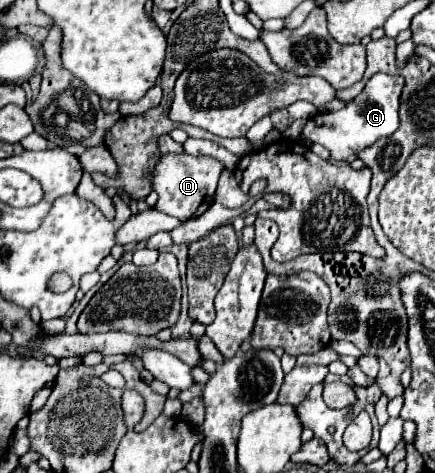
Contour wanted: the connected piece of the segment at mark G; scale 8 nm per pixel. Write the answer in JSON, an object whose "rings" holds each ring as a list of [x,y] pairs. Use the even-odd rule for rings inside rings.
{"rings":[[[382,72],[374,74],[368,80],[366,88],[350,104],[346,104],[338,112],[318,112],[316,116],[312,116],[306,122],[302,134],[310,142],[318,142],[324,148],[328,148],[332,160],[342,162],[342,160],[358,154],[360,150],[372,146],[376,140],[388,138],[396,132],[396,128],[400,124],[398,108],[400,108],[402,90],[404,90],[404,78],[382,74]]]}

